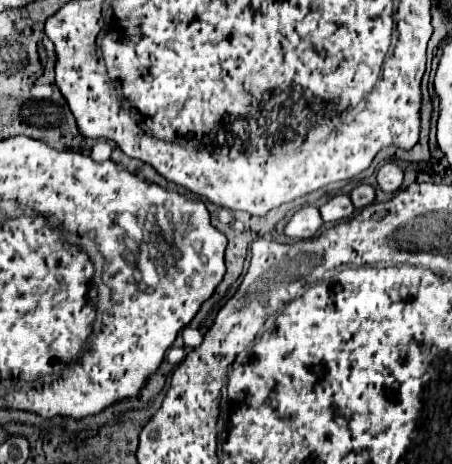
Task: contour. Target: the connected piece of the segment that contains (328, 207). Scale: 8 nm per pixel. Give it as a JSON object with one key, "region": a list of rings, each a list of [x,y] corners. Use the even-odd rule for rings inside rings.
{"region":[[[346,194],[334,196],[324,206],[320,206],[320,216],[322,216],[324,222],[344,220],[344,218],[352,216],[352,212],[354,212],[354,206],[352,206],[352,202],[350,202],[350,198]]]}

